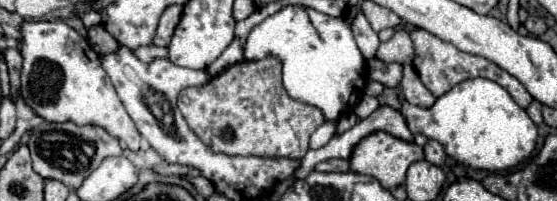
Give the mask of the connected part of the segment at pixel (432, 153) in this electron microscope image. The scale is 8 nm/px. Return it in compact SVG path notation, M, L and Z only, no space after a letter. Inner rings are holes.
M429 140L425 146L423 146L423 152L425 152L425 160L435 164L435 166L441 166L445 162L445 150L439 142L435 140Z

